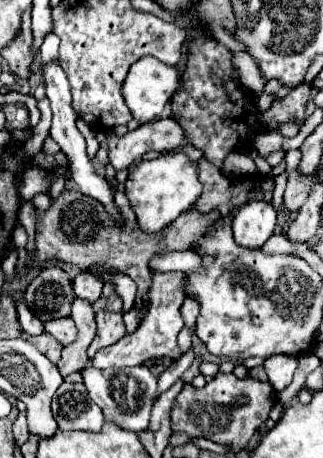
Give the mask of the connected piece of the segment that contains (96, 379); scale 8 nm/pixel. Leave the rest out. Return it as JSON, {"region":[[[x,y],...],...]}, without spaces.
{"region":[[[86,366],[82,372],[88,396],[92,398],[92,402],[96,402],[106,420],[118,424],[124,430],[142,434],[148,430],[150,424],[150,412],[156,400],[156,392],[158,392],[158,376],[154,376],[150,372],[150,368],[146,366],[126,366],[126,368],[106,368],[106,370],[98,370],[94,366]]]}

